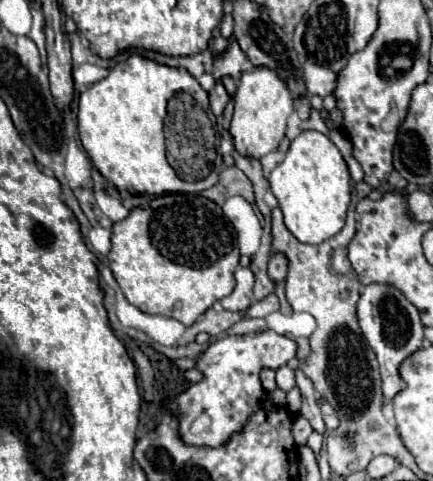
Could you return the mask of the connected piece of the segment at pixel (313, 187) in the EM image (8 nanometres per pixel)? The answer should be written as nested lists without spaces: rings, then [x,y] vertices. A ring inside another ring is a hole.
[[[308,130],[302,132],[292,144],[286,154],[286,158],[272,170],[268,176],[270,180],[270,190],[276,196],[282,212],[284,212],[284,224],[286,228],[304,244],[320,244],[334,234],[338,234],[346,222],[346,210],[350,204],[350,172],[348,166],[340,154],[340,150],[330,142],[330,138],[322,132]]]

